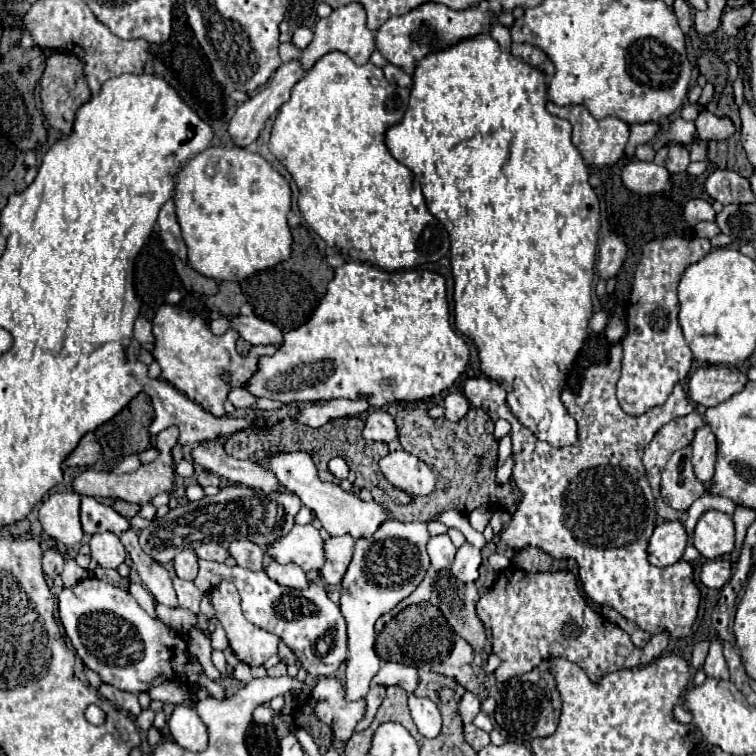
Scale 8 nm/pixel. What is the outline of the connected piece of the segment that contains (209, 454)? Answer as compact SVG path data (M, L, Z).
M204 441L198 447L194 447L190 451L192 461L198 463L202 469L212 471L232 483L240 483L240 485L248 485L248 487L260 487L266 493L272 491L282 491L278 487L276 477L270 471L260 469L260 465L256 465L254 461L240 461L230 457L222 443L218 441Z

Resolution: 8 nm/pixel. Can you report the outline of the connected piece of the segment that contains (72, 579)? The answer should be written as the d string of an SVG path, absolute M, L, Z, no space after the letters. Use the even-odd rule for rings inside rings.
M68 559L68 561L64 563L64 571L62 571L64 587L72 587L72 585L76 585L76 583L82 581L84 577L90 577L90 573L84 571L84 569L80 569L80 567L76 565L74 559Z

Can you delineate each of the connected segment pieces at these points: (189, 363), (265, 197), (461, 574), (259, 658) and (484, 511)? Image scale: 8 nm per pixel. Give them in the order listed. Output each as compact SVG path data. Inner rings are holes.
M162 305L156 311L152 325L156 335L156 347L152 355L162 367L162 379L172 383L178 391L182 391L188 399L192 399L212 415L224 415L224 401L228 399L230 389L248 385L248 379L252 379L252 375L258 371L260 357L276 353L276 349L268 345L252 347L248 357L242 357L234 347L232 329L218 337L208 329L204 319L172 305ZM224 373L228 373L228 381L224 381Z
M210 145L202 153L186 161L174 175L174 203L182 237L188 249L188 265L204 277L212 279L244 279L256 271L270 269L288 259L292 235L286 223L290 211L288 181L258 153L246 147Z
M464 543L457 550L454 563L450 567L452 575L462 583L474 583L478 579L478 569L482 565L482 553L470 543Z
M222 581L222 583L218 583L218 585L210 591L210 603L212 603L214 611L216 611L216 617L218 617L220 625L224 627L224 631L226 631L226 635L228 635L228 643L230 643L234 655L236 655L242 663L246 663L246 665L250 665L250 667L258 667L258 665L264 665L266 659L270 659L272 655L276 655L276 649L278 649L280 639L274 637L272 633L264 631L264 629L254 627L252 623L248 623L248 621L244 619L242 609L240 609L240 595L238 595L238 591L236 591L236 587L234 587L232 581Z
M478 507L478 509L474 509L470 515L468 515L468 519L470 519L470 525L476 529L476 531L484 531L486 529L486 525L488 525L488 521L490 521L490 515L492 515L492 511L488 509L488 507Z

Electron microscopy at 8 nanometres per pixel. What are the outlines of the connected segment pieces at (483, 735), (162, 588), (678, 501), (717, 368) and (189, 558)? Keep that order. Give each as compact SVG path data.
M472 723L470 725L464 725L464 739L466 743L474 749L474 751L480 751L482 747L490 745L490 737L486 731L480 731L478 727L474 727Z
M144 553L144 575L140 575L140 581L154 595L156 603L162 603L166 607L180 607L166 567L154 563L146 553Z
M684 447L672 453L660 485L662 499L676 511L686 511L698 497L706 493L706 487L696 479L692 471L692 447Z
M708 365L694 371L688 381L688 397L696 405L716 407L728 401L732 395L744 391L748 385L746 373L724 367L724 365Z
M182 551L174 557L174 571L180 579L188 579L192 581L198 573L198 559L196 559L196 553L194 551Z

